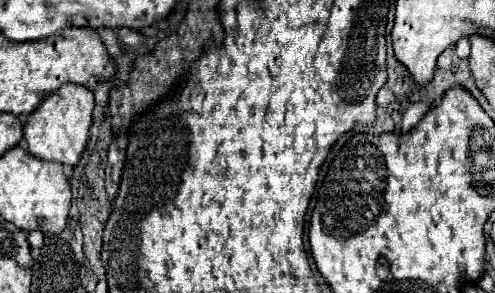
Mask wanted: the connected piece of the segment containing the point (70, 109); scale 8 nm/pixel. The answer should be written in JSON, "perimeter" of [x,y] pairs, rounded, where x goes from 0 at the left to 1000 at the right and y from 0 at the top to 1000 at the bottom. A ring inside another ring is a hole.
{"perimeter":[[[129,283],[113,324],[97,324],[53,406],[48,427],[48,481],[57,515],[89,549],[117,549],[133,563],[154,563],[162,522],[178,481],[178,440],[186,420],[186,372],[190,372],[190,324],[170,290]]]}

